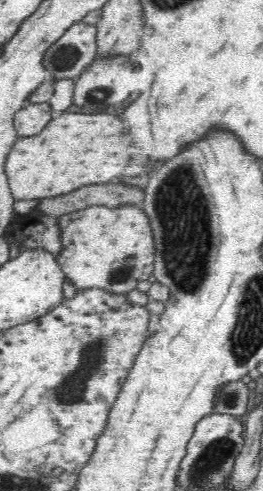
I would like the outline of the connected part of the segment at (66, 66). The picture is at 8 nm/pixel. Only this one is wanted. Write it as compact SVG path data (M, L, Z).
M84 21L70 26L46 51L43 64L55 79L76 79L90 65L96 49L97 29Z

